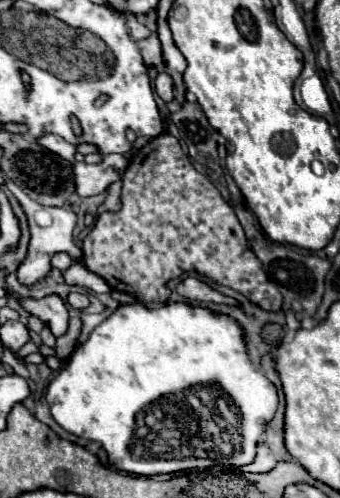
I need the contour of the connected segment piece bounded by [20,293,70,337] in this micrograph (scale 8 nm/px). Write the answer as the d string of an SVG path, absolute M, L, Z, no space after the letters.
M52 293L52 295L46 295L42 299L20 297L20 305L30 315L38 317L52 331L54 337L62 337L66 333L70 317L68 317L68 311L66 311L64 301L60 299L60 295Z

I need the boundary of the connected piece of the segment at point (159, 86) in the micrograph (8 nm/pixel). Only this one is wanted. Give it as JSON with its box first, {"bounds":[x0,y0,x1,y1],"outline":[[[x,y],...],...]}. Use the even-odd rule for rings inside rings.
{"bounds":[154,72,174,103],"outline":[[[160,72],[154,82],[157,95],[166,103],[174,99],[172,78],[165,72]]]}

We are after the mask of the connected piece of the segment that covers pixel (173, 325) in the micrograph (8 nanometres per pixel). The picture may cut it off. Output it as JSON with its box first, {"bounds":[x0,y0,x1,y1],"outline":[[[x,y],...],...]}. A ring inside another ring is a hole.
{"bounds":[46,303,278,475],"outline":[[[132,303],[132,305],[122,305],[118,307],[108,319],[104,319],[98,327],[92,329],[92,333],[88,335],[88,339],[78,345],[72,355],[68,357],[66,363],[62,363],[60,373],[50,381],[48,391],[46,391],[46,403],[50,407],[50,413],[54,417],[54,421],[66,429],[72,435],[84,437],[88,441],[96,441],[102,445],[102,449],[108,455],[110,465],[116,471],[124,471],[130,475],[158,475],[158,473],[176,473],[176,471],[188,471],[188,469],[206,469],[212,465],[230,465],[230,467],[240,467],[246,463],[252,463],[256,457],[256,447],[258,441],[262,439],[264,427],[266,423],[274,417],[276,407],[278,407],[278,395],[276,395],[276,387],[264,377],[264,373],[260,373],[248,359],[246,353],[246,345],[244,345],[244,331],[234,323],[234,319],[226,317],[226,315],[216,315],[210,309],[202,309],[202,307],[190,307],[186,303],[168,303],[162,305],[158,309],[146,309],[142,303]],[[226,407],[230,409],[230,419],[226,419]],[[210,419],[218,423],[218,427],[222,429],[222,439],[216,443],[210,437]]]}

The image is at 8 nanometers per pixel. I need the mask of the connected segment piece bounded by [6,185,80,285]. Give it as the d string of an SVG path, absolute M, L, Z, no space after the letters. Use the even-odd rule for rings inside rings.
M6 185L6 187L18 199L18 203L22 205L22 209L26 213L26 219L28 219L28 227L30 227L28 255L16 267L16 279L22 285L34 285L38 279L48 275L48 271L50 271L50 255L54 255L58 251L80 251L80 247L76 247L76 243L72 241L72 231L76 227L76 215L74 215L74 211L70 207L44 207L44 205L32 201L22 189L16 189L16 185Z

